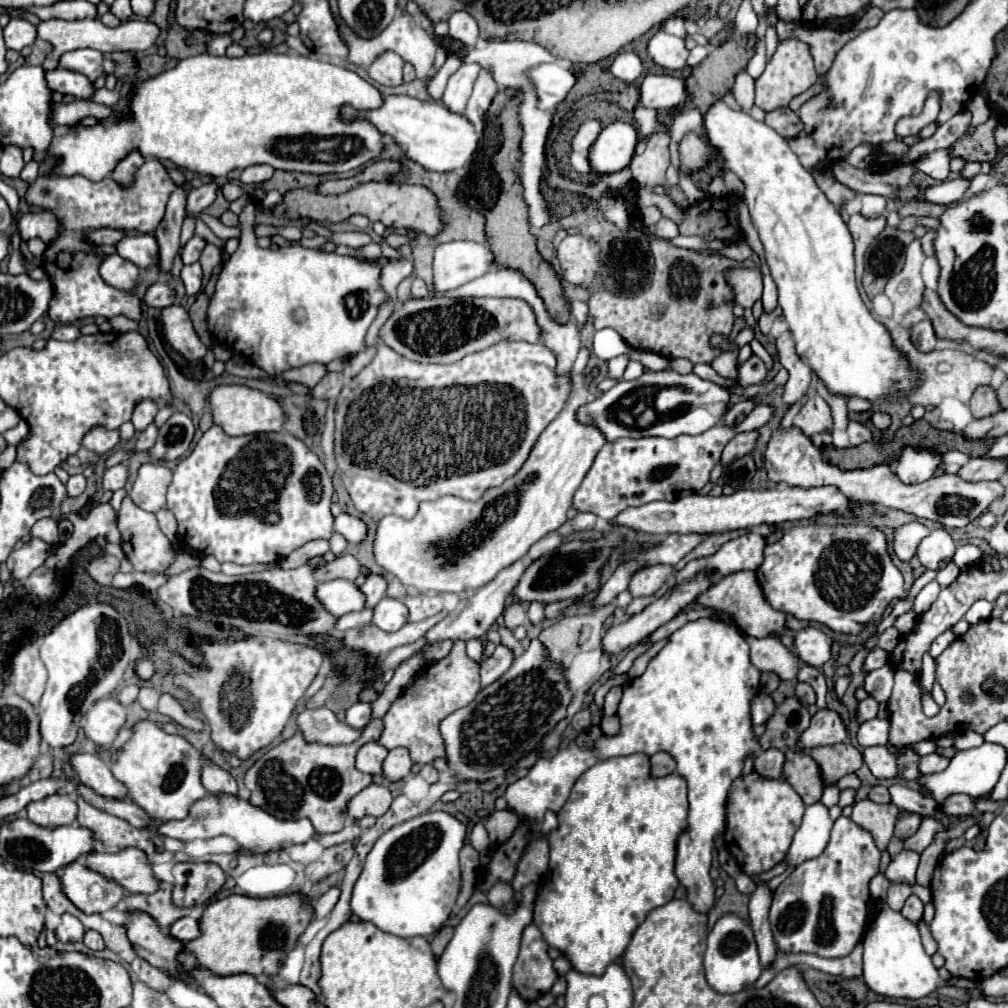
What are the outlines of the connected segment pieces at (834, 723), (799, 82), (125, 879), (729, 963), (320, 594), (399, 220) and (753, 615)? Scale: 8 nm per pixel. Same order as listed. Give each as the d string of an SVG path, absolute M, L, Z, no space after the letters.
M823 709L811 717L811 725L797 741L797 751L807 751L821 745L835 745L847 739L847 731L841 723L841 717L835 711Z
M797 37L777 39L777 49L773 57L769 59L763 75L755 81L755 105L761 107L763 111L775 111L779 107L787 107L793 97L801 95L817 81L819 81L819 75L815 73L809 45L805 45Z
M135 847L115 855L109 853L109 863L103 867L103 875L123 885L129 893L155 893L159 889L159 879L153 875L151 863L145 853Z
M733 913L723 915L709 931L703 965L707 973L707 983L719 993L739 993L745 987L751 987L759 979L763 967L759 963L759 953L749 923Z
M345 579L317 583L315 597L321 601L321 605L325 605L329 613L333 613L333 617L361 611L365 605L365 595L359 591L359 587L353 581Z
M367 181L341 195L321 195L311 187L299 187L287 191L283 197L283 205L275 209L277 217L311 219L311 221L327 221L327 223L341 223L355 213L367 215L371 223L381 221L387 227L405 227L427 235L437 235L443 229L435 195L421 185L409 185L399 181Z
M739 571L739 573L731 573L723 579L719 579L709 589L705 589L705 593L701 593L697 597L697 601L703 607L713 607L713 609L729 613L733 617L735 625L739 629L743 629L745 633L755 633L757 637L767 637L771 633L783 633L785 631L785 615L781 611L775 611L765 601L753 571Z

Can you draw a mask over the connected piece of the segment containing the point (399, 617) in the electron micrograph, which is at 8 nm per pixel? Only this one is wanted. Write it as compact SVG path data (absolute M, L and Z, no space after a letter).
M383 597L375 607L373 607L373 619L371 623L379 627L385 633L393 633L401 629L401 625L407 623L407 607L403 601L393 599L393 597Z

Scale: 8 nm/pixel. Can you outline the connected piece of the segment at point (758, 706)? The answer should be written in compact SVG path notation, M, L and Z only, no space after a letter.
M759 693L753 701L751 701L751 717L753 717L753 723L755 725L761 725L765 723L775 711L775 703L769 695L763 695Z

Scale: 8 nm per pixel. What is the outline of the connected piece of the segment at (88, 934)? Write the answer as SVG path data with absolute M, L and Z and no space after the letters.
M89 929L89 931L85 931L85 937L83 937L83 943L91 949L91 951L99 951L99 949L105 949L105 943L103 943L103 937L97 933L97 931L93 931L93 929Z

